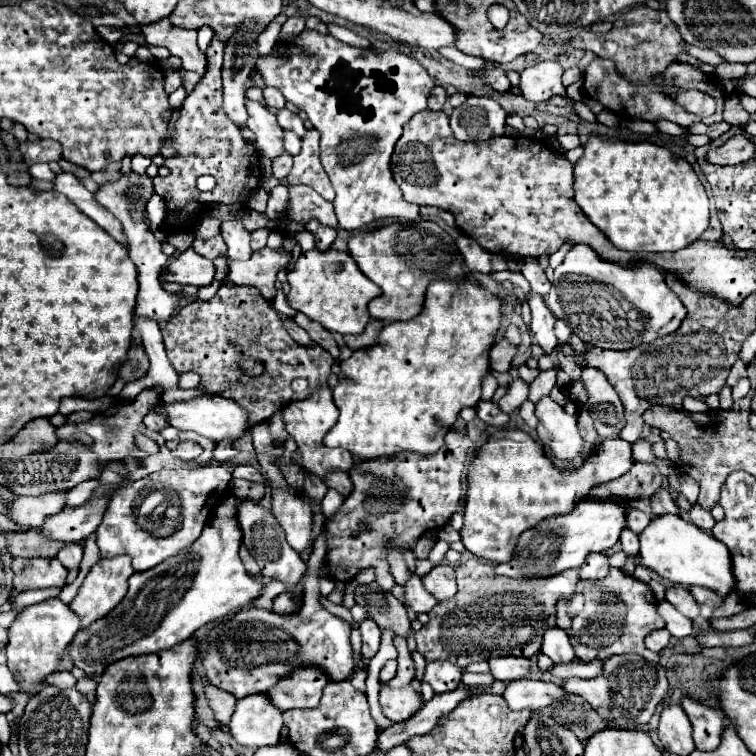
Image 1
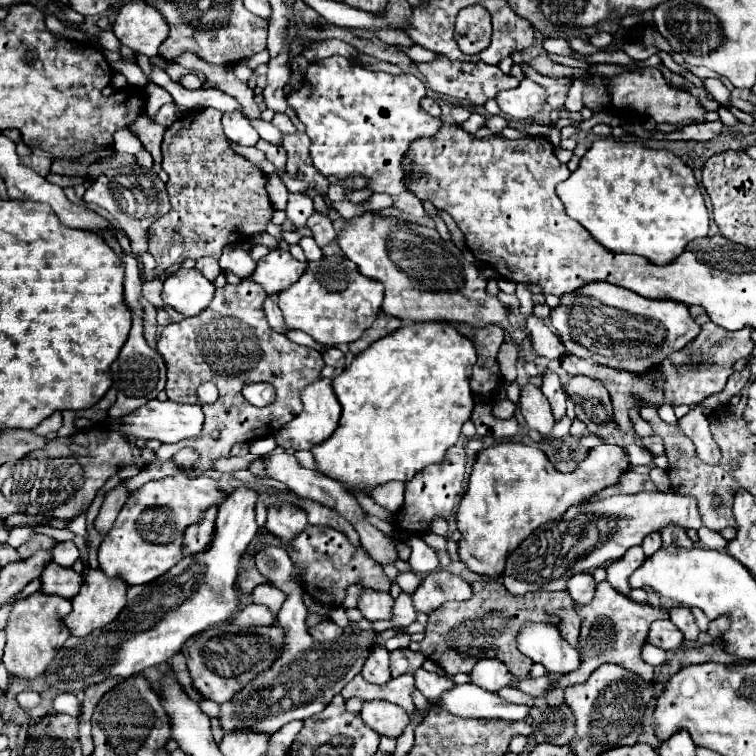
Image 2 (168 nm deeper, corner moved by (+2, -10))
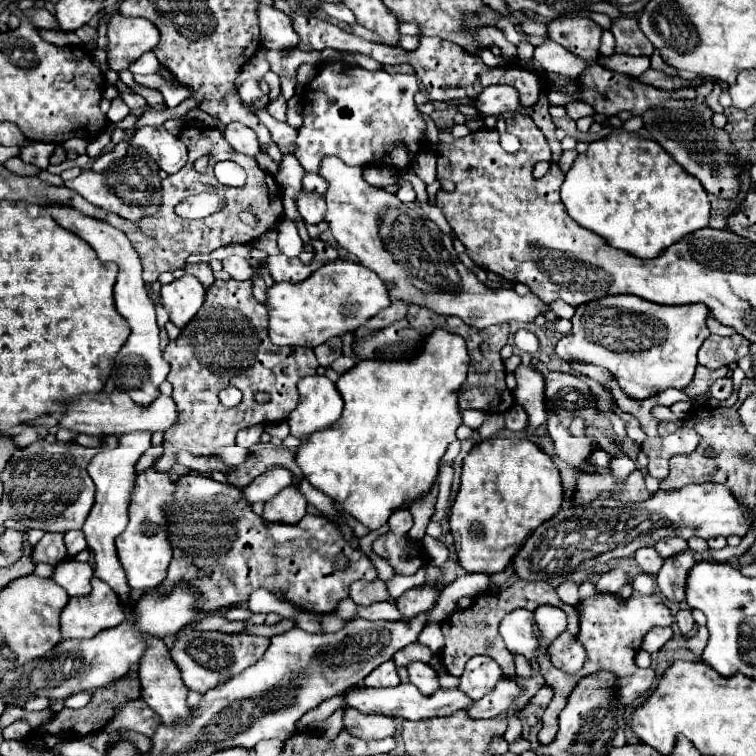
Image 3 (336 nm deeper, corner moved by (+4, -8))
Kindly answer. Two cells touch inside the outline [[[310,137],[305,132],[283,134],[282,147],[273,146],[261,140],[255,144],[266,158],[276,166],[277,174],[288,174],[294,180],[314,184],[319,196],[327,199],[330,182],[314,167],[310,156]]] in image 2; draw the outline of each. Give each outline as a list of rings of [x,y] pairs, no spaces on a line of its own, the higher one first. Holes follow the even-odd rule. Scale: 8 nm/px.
[[[305,132],[283,134],[282,147],[287,152],[286,174],[294,180],[314,184],[319,196],[327,199],[330,182],[314,167],[310,156],[310,137]]]
[[[261,139],[255,146],[262,150],[266,158],[276,166],[277,174],[284,174],[286,172],[287,152],[283,150],[283,147],[273,146]]]

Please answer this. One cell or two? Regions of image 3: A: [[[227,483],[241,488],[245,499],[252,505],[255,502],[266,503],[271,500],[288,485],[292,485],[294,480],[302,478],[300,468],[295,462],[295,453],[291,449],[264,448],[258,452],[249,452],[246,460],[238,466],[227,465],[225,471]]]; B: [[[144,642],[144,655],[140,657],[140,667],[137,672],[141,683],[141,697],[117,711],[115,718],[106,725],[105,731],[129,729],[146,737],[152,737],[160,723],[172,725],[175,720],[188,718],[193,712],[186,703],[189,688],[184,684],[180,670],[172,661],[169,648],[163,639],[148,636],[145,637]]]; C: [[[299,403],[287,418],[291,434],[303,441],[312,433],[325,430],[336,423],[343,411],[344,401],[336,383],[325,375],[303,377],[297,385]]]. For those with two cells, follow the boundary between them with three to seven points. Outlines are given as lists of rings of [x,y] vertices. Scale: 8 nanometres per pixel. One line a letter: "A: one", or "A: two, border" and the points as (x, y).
A: two, border (294, 479), (293, 474), (284, 465), (277, 464), (264, 470), (241, 488)
B: two, border (141, 697), (152, 710), (161, 722)
C: one

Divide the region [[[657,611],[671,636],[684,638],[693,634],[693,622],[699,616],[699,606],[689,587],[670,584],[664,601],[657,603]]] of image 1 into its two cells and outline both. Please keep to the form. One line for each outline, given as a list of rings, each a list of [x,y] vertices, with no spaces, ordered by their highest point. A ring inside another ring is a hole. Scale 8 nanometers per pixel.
[[[670,584],[665,591],[665,600],[670,602],[683,616],[687,616],[689,620],[694,620],[699,616],[699,606],[690,593],[689,587]]]
[[[664,599],[664,601],[657,603],[657,611],[661,619],[664,620],[666,630],[670,632],[671,636],[684,638],[693,634],[692,620],[678,612],[670,602]]]

